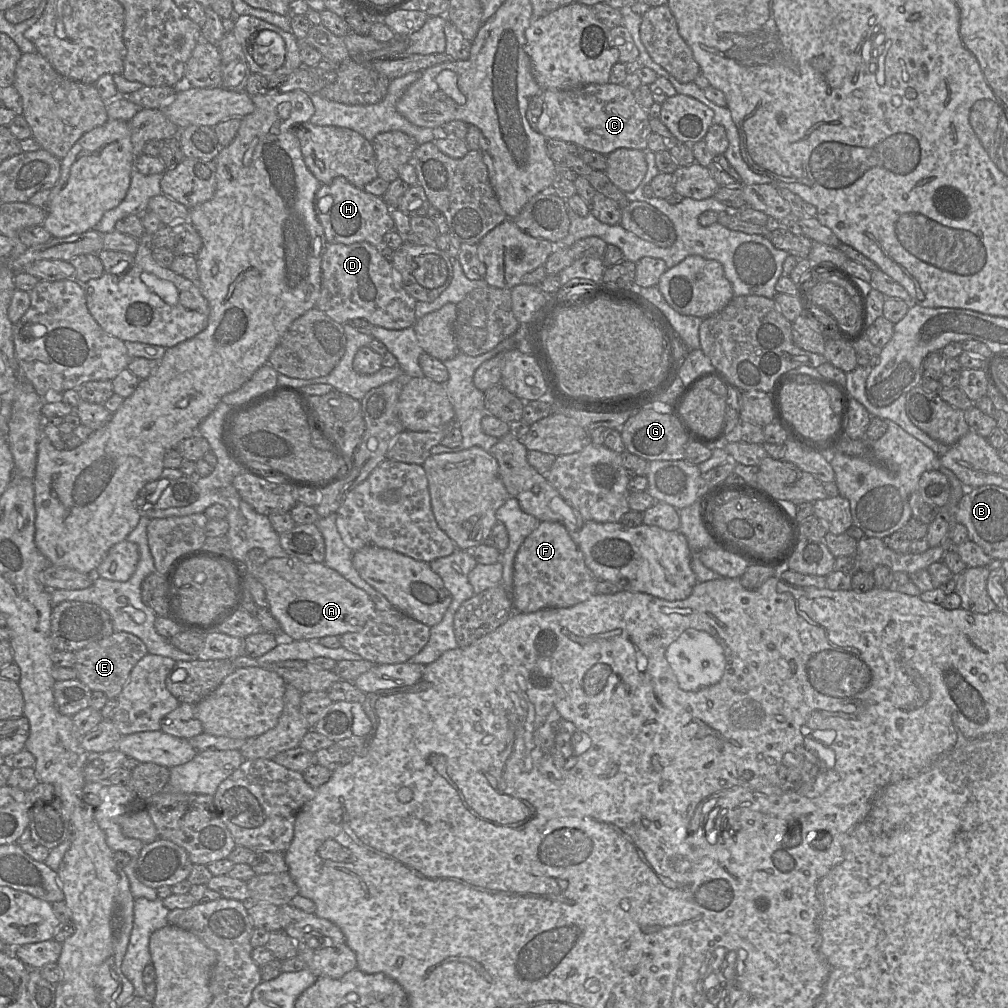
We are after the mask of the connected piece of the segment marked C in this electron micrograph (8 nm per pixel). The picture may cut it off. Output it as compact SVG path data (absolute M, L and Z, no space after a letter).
M610 82L590 84L573 90L543 89L530 100L526 119L546 139L574 143L605 156L619 148L646 151L647 139L652 133L648 111L636 102L633 92Z

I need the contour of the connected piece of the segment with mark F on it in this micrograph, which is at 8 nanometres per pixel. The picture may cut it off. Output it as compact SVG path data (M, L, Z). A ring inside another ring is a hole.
M542 521L520 545L514 559L512 602L515 612L533 613L549 608L568 608L596 594L598 579L559 522Z

